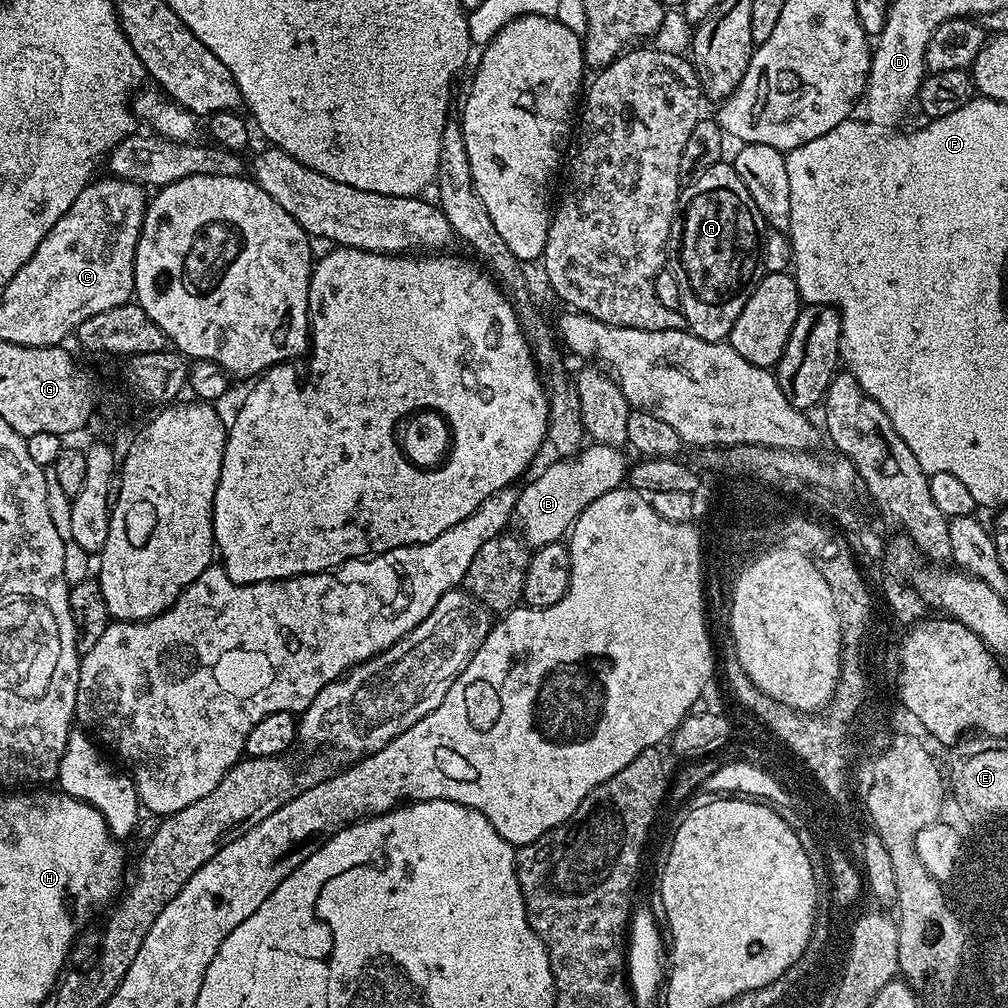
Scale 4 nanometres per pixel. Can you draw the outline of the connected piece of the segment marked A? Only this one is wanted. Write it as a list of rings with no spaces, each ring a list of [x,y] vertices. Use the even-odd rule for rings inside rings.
[[[721,162],[710,166],[702,175],[689,179],[680,189],[680,201],[676,204],[676,217],[670,226],[670,238],[668,239],[667,267],[678,278],[678,294],[680,295],[679,310],[684,315],[684,323],[687,331],[693,332],[698,338],[715,344],[727,341],[734,322],[738,322],[738,314],[742,314],[742,306],[746,306],[746,298],[754,294],[756,284],[762,275],[762,233],[766,225],[764,217],[760,215],[758,206],[754,206],[754,198],[750,198],[750,190],[742,186],[742,178],[738,178],[735,167],[731,163]]]

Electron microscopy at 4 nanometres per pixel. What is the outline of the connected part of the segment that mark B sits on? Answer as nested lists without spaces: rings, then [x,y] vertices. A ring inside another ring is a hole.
[[[589,443],[580,449],[575,458],[554,462],[540,477],[527,481],[525,488],[519,489],[518,502],[514,513],[514,528],[519,533],[525,544],[533,549],[541,548],[547,544],[563,541],[569,535],[570,529],[576,519],[590,506],[590,502],[598,502],[602,494],[610,494],[610,490],[621,487],[625,483],[630,460],[624,457],[625,449],[615,444]]]

